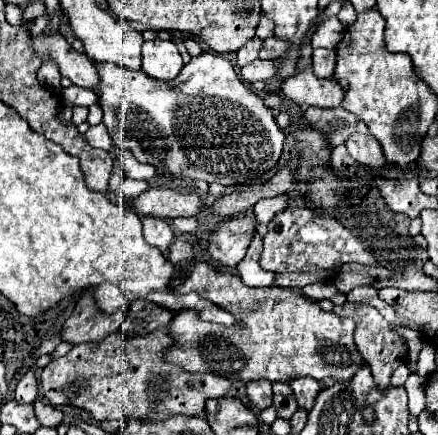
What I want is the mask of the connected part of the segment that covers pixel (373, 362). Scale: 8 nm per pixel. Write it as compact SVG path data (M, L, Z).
M345 302L343 306L335 306L333 312L339 314L339 316L353 318L357 322L357 328L355 328L355 344L357 344L357 350L361 352L361 356L369 364L369 368L373 372L373 378L379 384L379 388L385 390L387 384L389 384L391 372L395 368L399 368L401 364L407 362L407 342L405 342L405 338L399 336L389 326L389 322L373 306L369 306L369 304L351 304L351 302Z

